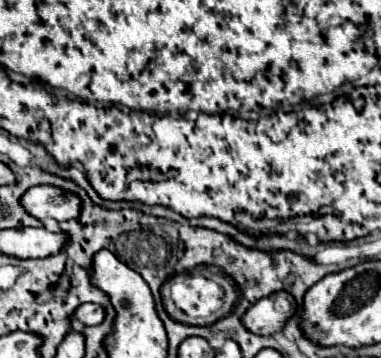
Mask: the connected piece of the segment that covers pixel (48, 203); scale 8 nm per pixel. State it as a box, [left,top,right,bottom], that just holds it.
[19,185,79,221]

